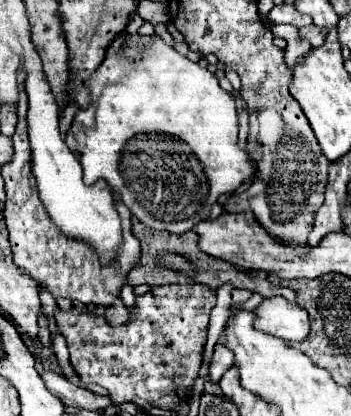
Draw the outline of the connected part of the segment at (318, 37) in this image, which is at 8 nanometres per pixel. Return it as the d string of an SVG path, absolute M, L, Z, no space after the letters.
M308 25L300 29L300 37L306 39L312 47L320 47L324 41L324 31L320 31L316 25Z

